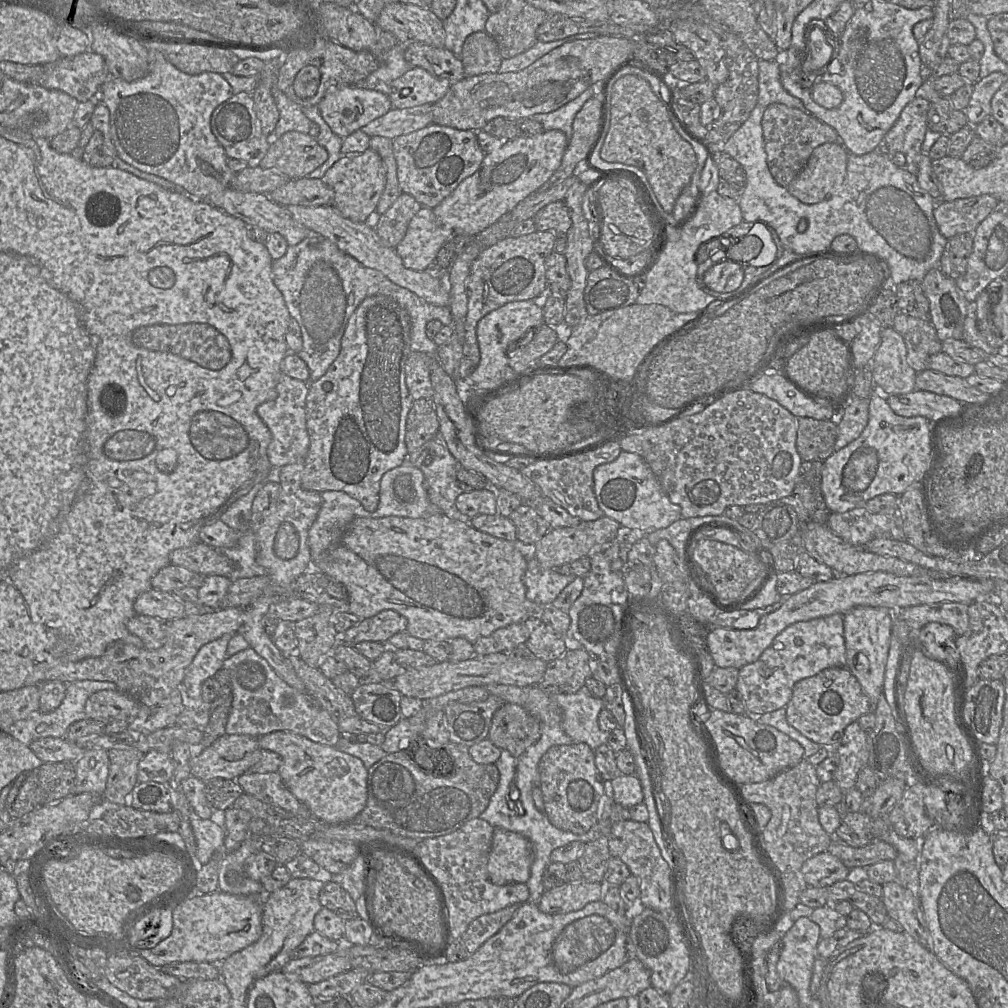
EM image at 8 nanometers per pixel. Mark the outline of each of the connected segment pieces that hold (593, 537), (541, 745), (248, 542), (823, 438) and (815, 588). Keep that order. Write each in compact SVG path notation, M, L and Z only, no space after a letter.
M605 515L594 521L583 522L577 527L551 528L531 548L531 555L550 568L561 564L571 564L592 553L604 552L605 547L616 538L619 528L620 523Z
M541 725L541 737L538 742L529 747L519 757L512 756L507 750L501 750L500 757L495 763L499 771L499 783L490 798L487 808L479 816L493 828L516 832L530 842L533 861L530 867L530 877L526 885L530 893L529 901L534 903L537 903L545 892L542 884L542 875L546 867L551 863L551 852L570 842L580 841L586 844L599 837L597 828L581 835L556 828L548 820L546 814L536 808L533 801L532 789L535 786L539 786L538 765L542 756L552 746L570 745L573 743L575 742L563 731L561 726Z
M253 532L242 533L238 543L232 548L216 549L235 565L230 580L266 575L266 569L257 562L256 541Z
M798 418L796 448L803 461L825 461L835 452L836 438L836 419Z
M876 571L855 575L836 575L835 578L814 582L798 593L783 597L782 605L776 611L764 615L758 624L749 629L712 627L707 636L708 650L714 664L719 668L741 667L759 659L774 638L788 626L832 614L845 614L858 606L885 607L892 611L911 606L939 602L959 602L970 605L978 600L991 599L995 594L995 580L950 577L933 579L924 576L898 576Z

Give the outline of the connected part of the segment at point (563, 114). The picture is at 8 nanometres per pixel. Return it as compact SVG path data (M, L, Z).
M591 85L579 96L558 109L548 113L533 114L529 119L539 122L544 131L562 131L569 141L572 137L572 124L576 113L581 109L583 104L595 94L597 94L596 85Z

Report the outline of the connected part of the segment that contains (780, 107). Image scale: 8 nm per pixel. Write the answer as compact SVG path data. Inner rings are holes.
M772 104L765 109L762 118L762 131L768 168L775 181L785 188L788 188L800 173L817 147L825 143L843 143L831 126L811 113L804 113L784 104Z

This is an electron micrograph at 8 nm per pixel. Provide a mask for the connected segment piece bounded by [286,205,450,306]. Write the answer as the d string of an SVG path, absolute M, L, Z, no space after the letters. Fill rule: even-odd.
M286 206L293 218L315 234L326 237L344 253L352 256L368 268L378 270L393 283L408 289L425 301L441 306L449 306L450 296L435 269L416 271L406 268L395 248L386 245L376 230L368 222L354 222L344 217L332 206Z

